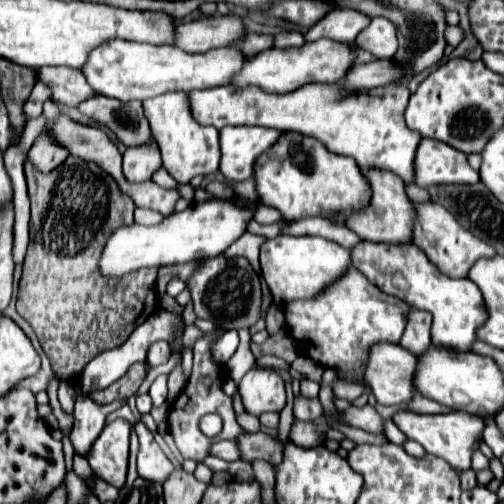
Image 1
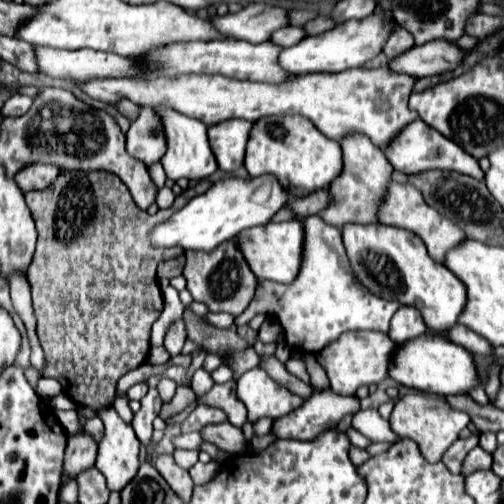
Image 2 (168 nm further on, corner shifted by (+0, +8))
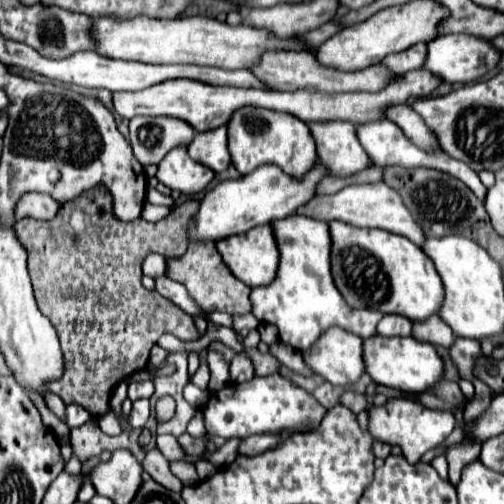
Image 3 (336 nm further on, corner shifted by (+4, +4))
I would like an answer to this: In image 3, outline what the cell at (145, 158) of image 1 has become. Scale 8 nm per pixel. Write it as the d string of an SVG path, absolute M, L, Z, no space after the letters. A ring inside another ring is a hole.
M135 116L129 122L129 132L133 154L143 166L159 164L169 150L189 144L195 134L191 124L167 116Z

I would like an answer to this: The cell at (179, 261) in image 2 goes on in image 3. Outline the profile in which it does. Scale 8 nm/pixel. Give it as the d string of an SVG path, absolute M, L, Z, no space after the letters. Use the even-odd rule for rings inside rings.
M155 252L149 254L143 260L143 274L145 276L151 276L151 278L165 274L165 260L163 260L163 256L161 254L155 254Z

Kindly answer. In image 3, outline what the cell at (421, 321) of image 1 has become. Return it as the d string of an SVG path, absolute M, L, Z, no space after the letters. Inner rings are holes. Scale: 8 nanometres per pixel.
M385 314L379 324L377 332L381 336L411 336L411 320L399 314Z

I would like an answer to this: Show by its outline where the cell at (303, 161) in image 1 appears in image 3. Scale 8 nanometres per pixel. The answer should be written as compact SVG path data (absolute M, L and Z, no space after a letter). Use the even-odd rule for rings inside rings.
M257 106L237 108L227 122L227 138L231 162L239 170L239 174L249 174L261 164L277 164L289 176L301 178L319 162L309 126L287 112L275 112Z

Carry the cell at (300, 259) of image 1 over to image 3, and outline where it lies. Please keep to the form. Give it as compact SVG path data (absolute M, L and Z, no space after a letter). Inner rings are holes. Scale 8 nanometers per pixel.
M269 224L251 228L239 236L227 236L223 240L217 240L215 246L223 262L227 264L227 268L247 286L255 288L255 286L267 286L273 282L275 272L277 272L277 262L279 262L279 250L277 250L275 236Z

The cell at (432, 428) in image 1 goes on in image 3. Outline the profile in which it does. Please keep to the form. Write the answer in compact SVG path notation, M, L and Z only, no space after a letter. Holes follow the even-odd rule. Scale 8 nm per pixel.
M391 398L383 406L373 406L369 410L369 424L367 424L367 430L375 440L385 442L389 446L395 444L401 446L403 456L411 464L417 464L427 450L443 442L453 432L453 428L455 428L455 416L451 412L425 408L413 398Z

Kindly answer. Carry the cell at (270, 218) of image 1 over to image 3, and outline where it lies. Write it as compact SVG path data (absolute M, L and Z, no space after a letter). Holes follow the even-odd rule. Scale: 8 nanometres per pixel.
M375 182L375 184L353 184L353 186L347 186L347 188L339 190L337 194L315 196L307 204L303 204L297 210L297 214L303 214L303 216L315 218L315 220L323 220L323 222L341 220L341 222L347 222L347 224L359 226L359 228L381 228L381 230L405 236L411 242L415 242L417 246L421 246L425 242L423 230L419 230L419 224L413 220L411 212L407 212L407 208L403 206L403 200L399 200L399 194L393 192L383 182Z

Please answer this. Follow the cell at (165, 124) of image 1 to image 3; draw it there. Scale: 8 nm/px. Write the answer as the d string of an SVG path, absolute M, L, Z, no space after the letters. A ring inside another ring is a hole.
M185 146L171 150L157 170L157 180L161 184L165 184L171 190L179 190L183 194L203 192L211 184L213 176L215 174L207 166L201 166L187 156Z

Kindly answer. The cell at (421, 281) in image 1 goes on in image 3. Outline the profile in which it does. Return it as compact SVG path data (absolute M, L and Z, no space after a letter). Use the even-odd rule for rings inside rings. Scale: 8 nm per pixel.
M329 222L331 234L331 274L335 286L351 308L373 308L383 314L401 314L409 320L425 320L437 314L439 304L443 302L443 284L431 262L431 258L411 240L389 234L387 230L369 230L355 228L343 222Z

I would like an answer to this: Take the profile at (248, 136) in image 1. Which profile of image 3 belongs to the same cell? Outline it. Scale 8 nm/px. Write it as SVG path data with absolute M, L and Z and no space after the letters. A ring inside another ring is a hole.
M221 126L215 130L197 132L193 142L187 146L187 154L213 172L227 170L231 164L231 154L227 150L227 128Z

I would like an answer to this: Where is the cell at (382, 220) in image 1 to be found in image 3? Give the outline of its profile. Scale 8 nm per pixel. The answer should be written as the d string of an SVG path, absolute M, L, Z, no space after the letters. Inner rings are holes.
M349 120L309 122L309 130L315 138L319 160L331 174L351 176L371 166L369 156L355 136L355 126Z

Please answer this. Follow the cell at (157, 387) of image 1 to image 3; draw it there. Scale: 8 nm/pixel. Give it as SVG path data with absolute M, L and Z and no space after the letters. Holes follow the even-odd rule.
M147 398L135 400L135 402L133 402L133 410L131 410L131 414L127 416L127 422L129 422L129 426L133 426L133 428L143 428L145 422L149 420L149 414L151 414L151 410L149 410L149 400L147 400Z

